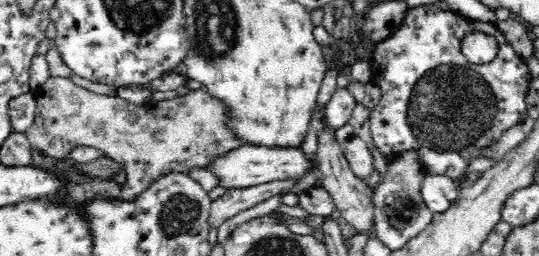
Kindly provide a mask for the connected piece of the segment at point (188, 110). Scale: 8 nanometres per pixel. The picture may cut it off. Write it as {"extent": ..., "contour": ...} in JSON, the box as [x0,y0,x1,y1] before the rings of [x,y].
{"extent":[25,77,252,202],"contour":[[[48,77],[42,86],[33,92],[37,108],[32,127],[25,133],[31,142],[35,154],[46,160],[60,161],[70,157],[72,152],[80,146],[96,148],[112,157],[120,169],[126,172],[126,181],[119,185],[116,198],[122,202],[134,202],[148,190],[154,182],[170,173],[188,175],[194,168],[210,169],[216,166],[226,154],[240,150],[242,146],[252,146],[243,136],[232,127],[236,115],[234,106],[212,95],[208,88],[192,90],[184,96],[176,96],[172,100],[162,100],[137,108],[126,100],[116,96],[104,96],[76,86],[69,78]]]}

